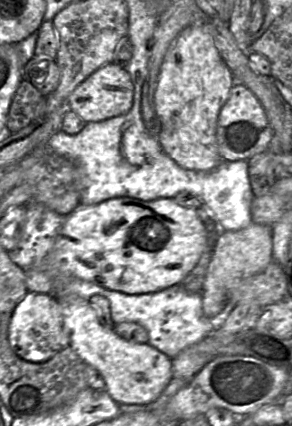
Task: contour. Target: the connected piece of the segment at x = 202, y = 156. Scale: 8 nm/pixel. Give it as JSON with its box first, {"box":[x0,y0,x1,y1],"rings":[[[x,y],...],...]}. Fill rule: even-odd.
{"box":[154,19,235,172],"rings":[[[202,19],[178,34],[165,54],[154,93],[155,109],[161,122],[158,141],[177,165],[208,172],[222,161],[216,142],[217,122],[235,83]]]}

